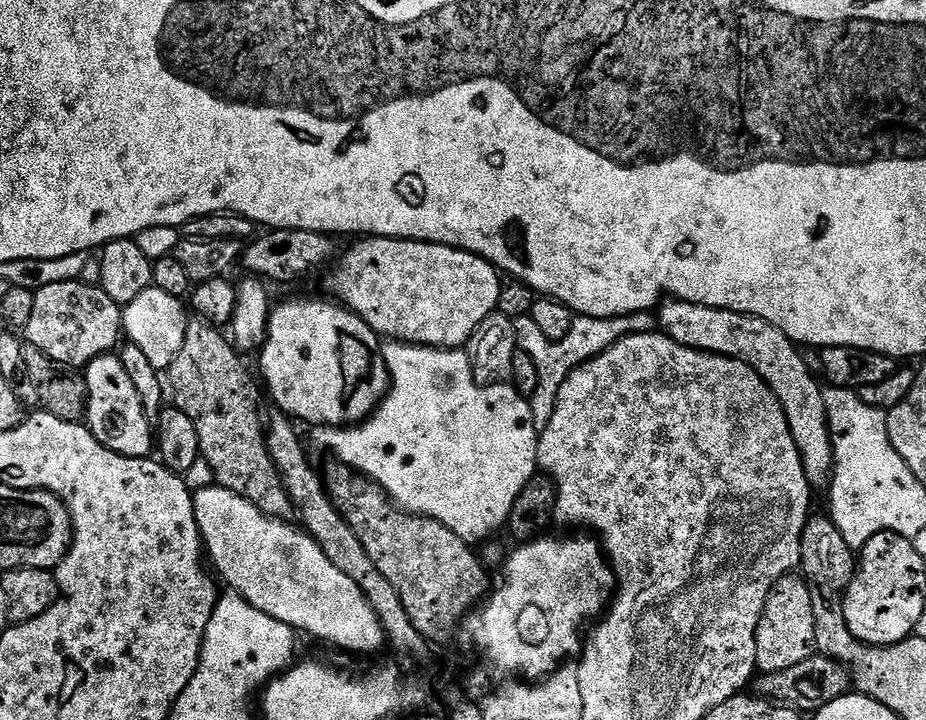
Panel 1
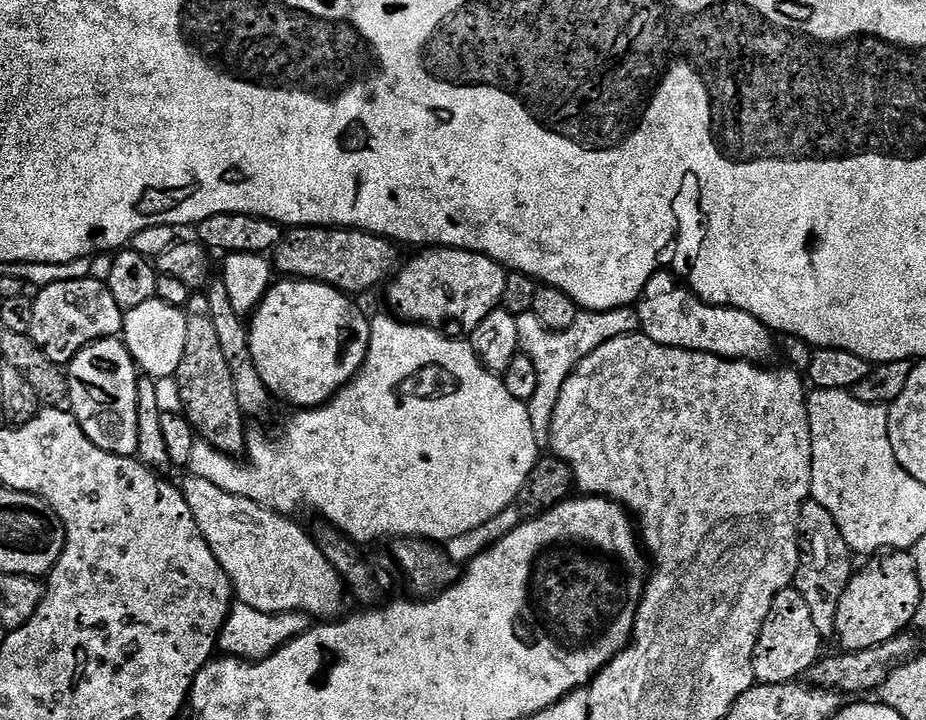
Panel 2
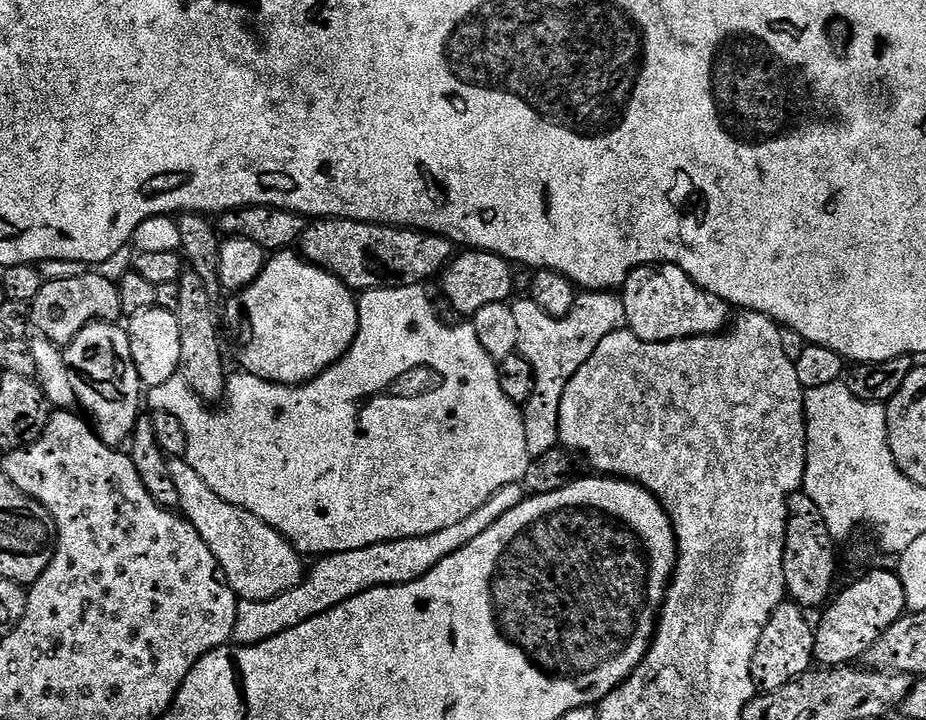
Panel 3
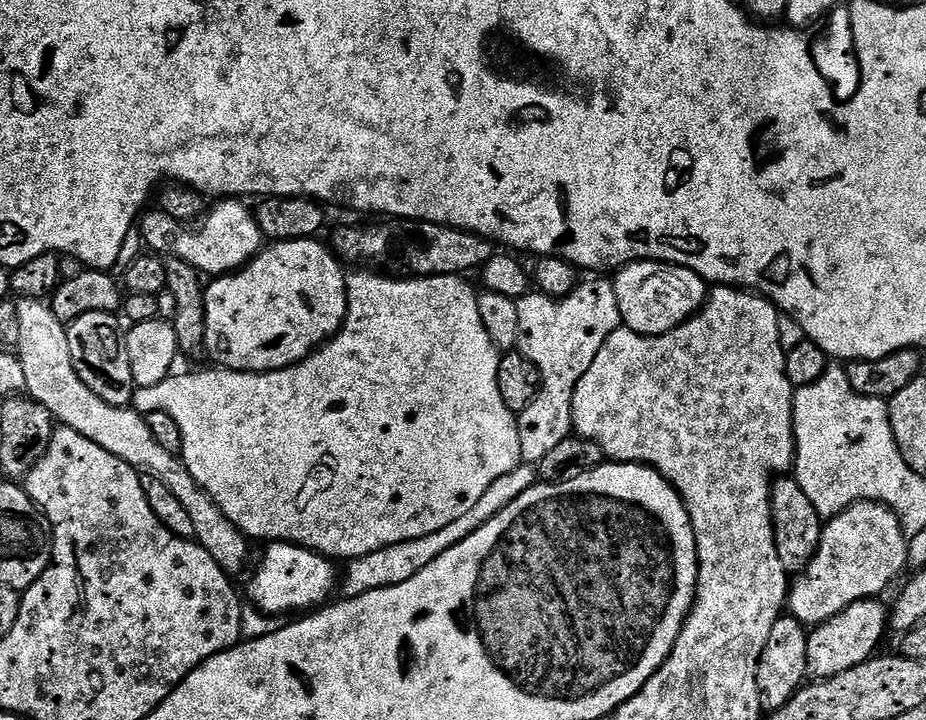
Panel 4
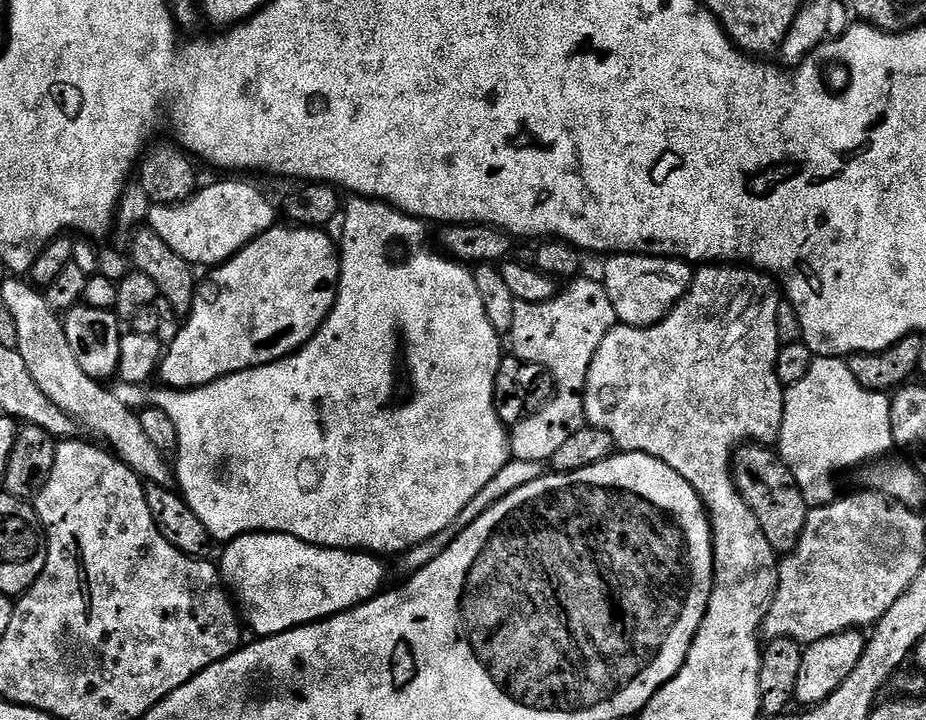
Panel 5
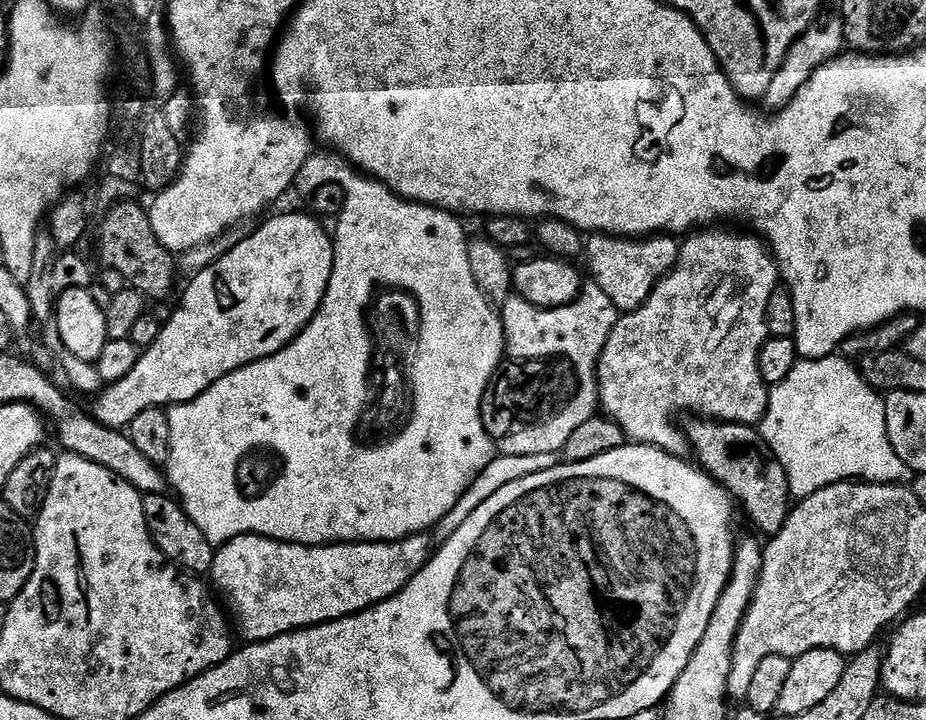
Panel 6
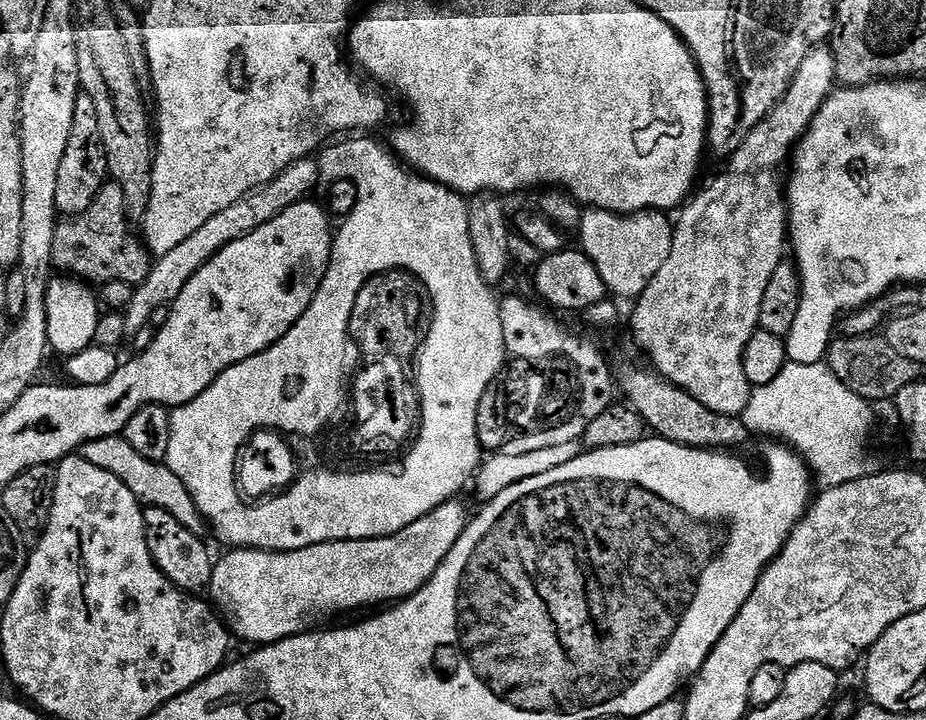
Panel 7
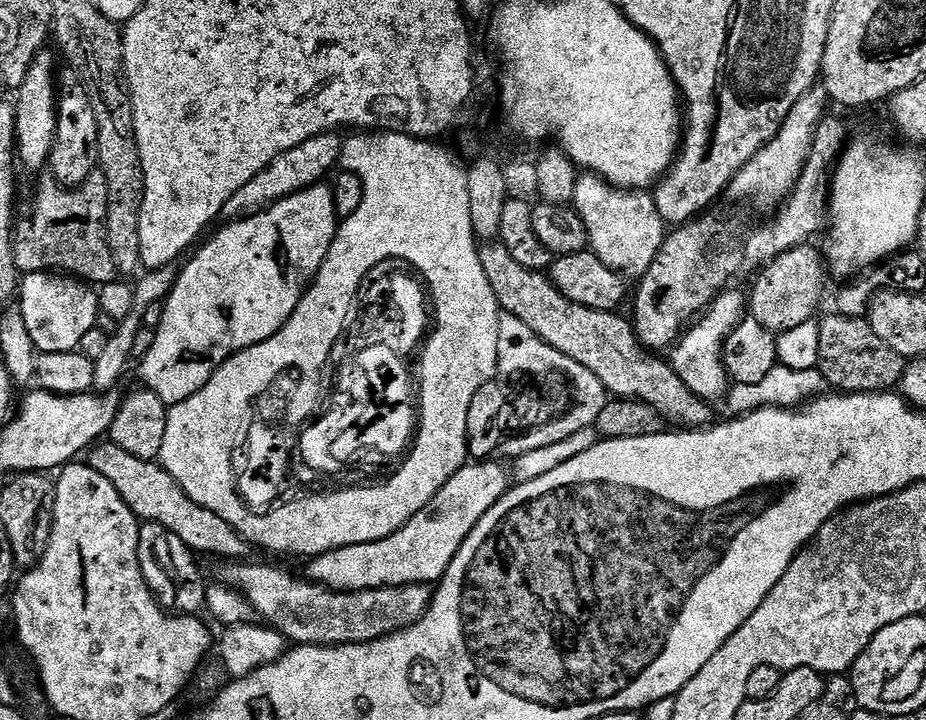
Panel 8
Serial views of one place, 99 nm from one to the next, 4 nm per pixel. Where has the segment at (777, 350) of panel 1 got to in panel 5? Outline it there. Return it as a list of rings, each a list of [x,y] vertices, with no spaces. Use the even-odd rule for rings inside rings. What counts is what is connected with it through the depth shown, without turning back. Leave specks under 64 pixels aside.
[[[621,252],[607,257],[602,283],[619,323],[635,328],[649,328],[662,322],[672,307],[688,293],[692,285],[693,265],[670,256],[646,256],[638,252]]]

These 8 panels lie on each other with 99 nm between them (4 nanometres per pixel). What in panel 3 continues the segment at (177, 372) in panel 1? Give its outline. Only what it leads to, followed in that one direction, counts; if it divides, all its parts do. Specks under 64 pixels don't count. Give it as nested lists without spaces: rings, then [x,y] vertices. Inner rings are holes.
[[[185,271],[178,281],[180,288],[180,308],[178,307],[178,330],[182,334],[182,358],[179,375],[205,402],[223,401],[226,395],[226,371],[224,372],[224,356],[220,353],[220,332],[216,329],[218,312],[206,294],[205,283],[198,274]]]

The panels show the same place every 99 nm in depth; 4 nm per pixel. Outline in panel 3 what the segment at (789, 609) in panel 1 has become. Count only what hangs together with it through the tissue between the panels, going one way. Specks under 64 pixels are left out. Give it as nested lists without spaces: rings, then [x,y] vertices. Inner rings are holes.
[[[795,602],[779,604],[774,614],[770,614],[770,622],[766,622],[762,638],[758,638],[758,650],[754,650],[752,659],[752,681],[761,693],[778,690],[813,667],[816,634],[813,621],[804,616],[807,616],[805,609]]]

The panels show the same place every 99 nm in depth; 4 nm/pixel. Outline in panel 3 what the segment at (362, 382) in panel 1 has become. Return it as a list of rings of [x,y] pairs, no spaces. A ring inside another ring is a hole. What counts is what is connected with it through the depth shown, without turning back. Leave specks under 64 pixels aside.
[[[285,250],[269,255],[267,257],[264,269],[258,274],[258,278],[253,284],[243,285],[239,289],[241,292],[222,308],[222,320],[228,323],[228,328],[232,331],[232,336],[236,339],[236,344],[240,347],[240,365],[243,371],[248,372],[251,376],[261,376],[263,380],[269,380],[272,384],[307,384],[315,376],[320,376],[334,362],[338,362],[350,350],[354,338],[358,334],[358,300],[354,295],[353,289],[345,286],[338,278],[334,278],[328,272],[320,268],[315,268],[308,263],[303,256],[292,250]]]

